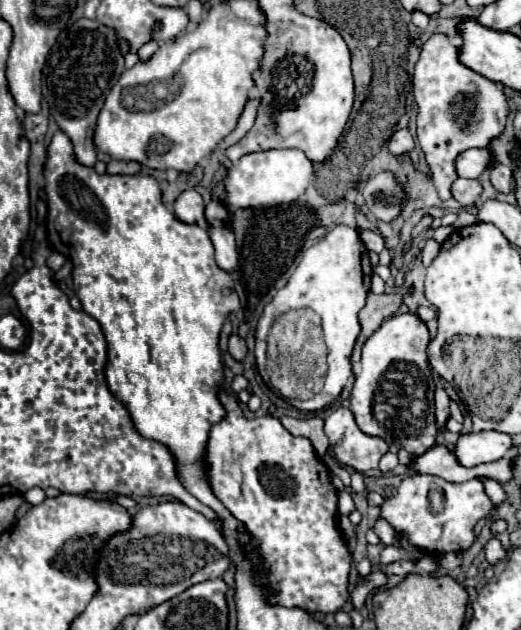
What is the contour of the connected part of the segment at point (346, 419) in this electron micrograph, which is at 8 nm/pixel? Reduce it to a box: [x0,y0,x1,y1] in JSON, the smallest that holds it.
[324,408,388,472]

